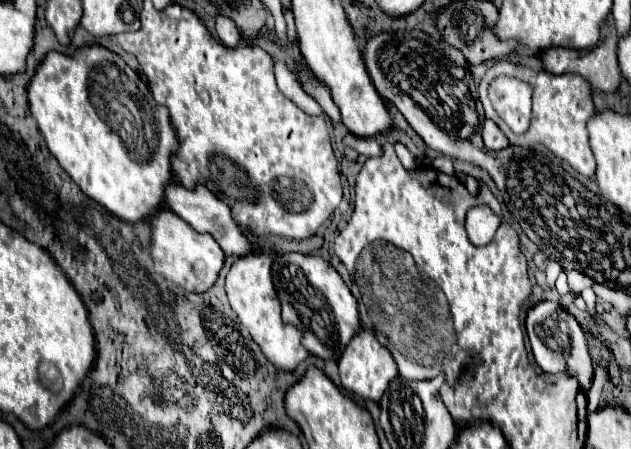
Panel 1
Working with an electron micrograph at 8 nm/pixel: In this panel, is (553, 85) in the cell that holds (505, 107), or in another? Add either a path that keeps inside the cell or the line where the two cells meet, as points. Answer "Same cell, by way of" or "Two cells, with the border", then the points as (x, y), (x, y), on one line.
Two cells, with the border (506, 123), (495, 112), (488, 97), (490, 84), (498, 77), (521, 79), (533, 88), (533, 118), (528, 131)

